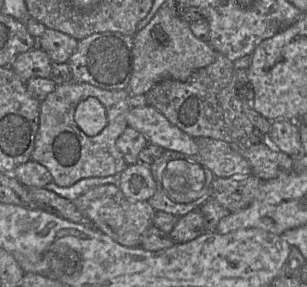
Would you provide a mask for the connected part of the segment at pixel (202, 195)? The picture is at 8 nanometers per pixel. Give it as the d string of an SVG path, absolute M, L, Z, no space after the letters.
M165 150L163 154L150 165L156 182L156 192L148 200L155 211L164 211L178 218L198 209L211 198L211 184L215 178L199 155L184 155L180 152Z

